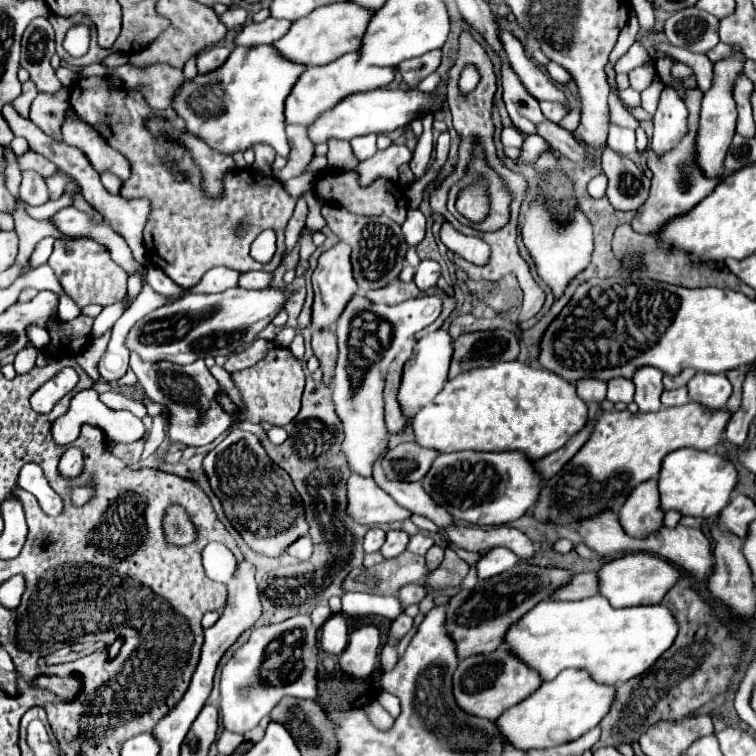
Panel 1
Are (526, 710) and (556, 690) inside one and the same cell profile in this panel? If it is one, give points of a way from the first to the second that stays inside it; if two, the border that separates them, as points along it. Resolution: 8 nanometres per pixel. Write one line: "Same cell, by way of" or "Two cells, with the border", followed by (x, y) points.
Same cell, by way of (542, 696)

